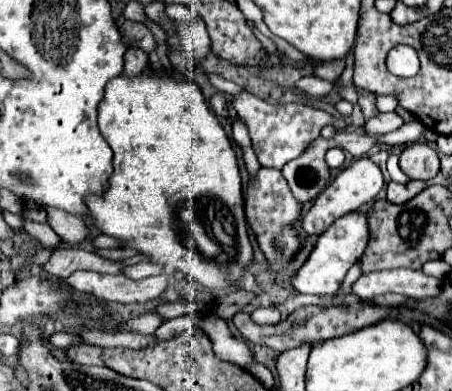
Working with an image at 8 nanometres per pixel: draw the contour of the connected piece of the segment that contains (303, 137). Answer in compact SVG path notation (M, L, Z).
M246 90L240 92L238 96L234 96L232 104L236 108L237 115L246 124L254 152L258 156L258 162L264 168L282 168L292 158L300 156L306 150L306 146L320 136L320 130L326 124L336 124L338 130L346 128L344 120L336 120L330 114L326 114L324 110L316 110L306 104L273 104Z

